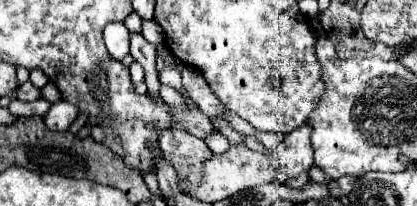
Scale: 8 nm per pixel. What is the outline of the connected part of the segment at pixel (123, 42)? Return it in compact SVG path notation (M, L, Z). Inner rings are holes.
M111 22L103 30L105 46L115 60L123 60L129 54L129 30L125 24Z

